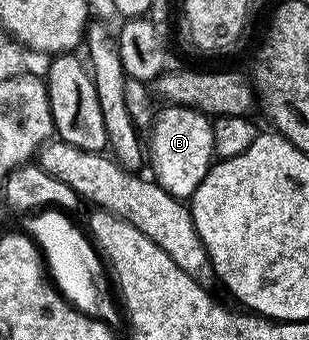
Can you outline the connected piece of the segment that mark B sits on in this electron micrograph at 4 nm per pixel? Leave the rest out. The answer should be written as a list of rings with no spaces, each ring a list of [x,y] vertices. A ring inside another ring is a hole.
[[[169,104],[164,108],[166,110],[156,115],[151,126],[153,135],[147,138],[147,162],[150,167],[153,165],[152,177],[167,193],[189,200],[215,161],[213,122],[210,115],[192,110],[189,106]]]

